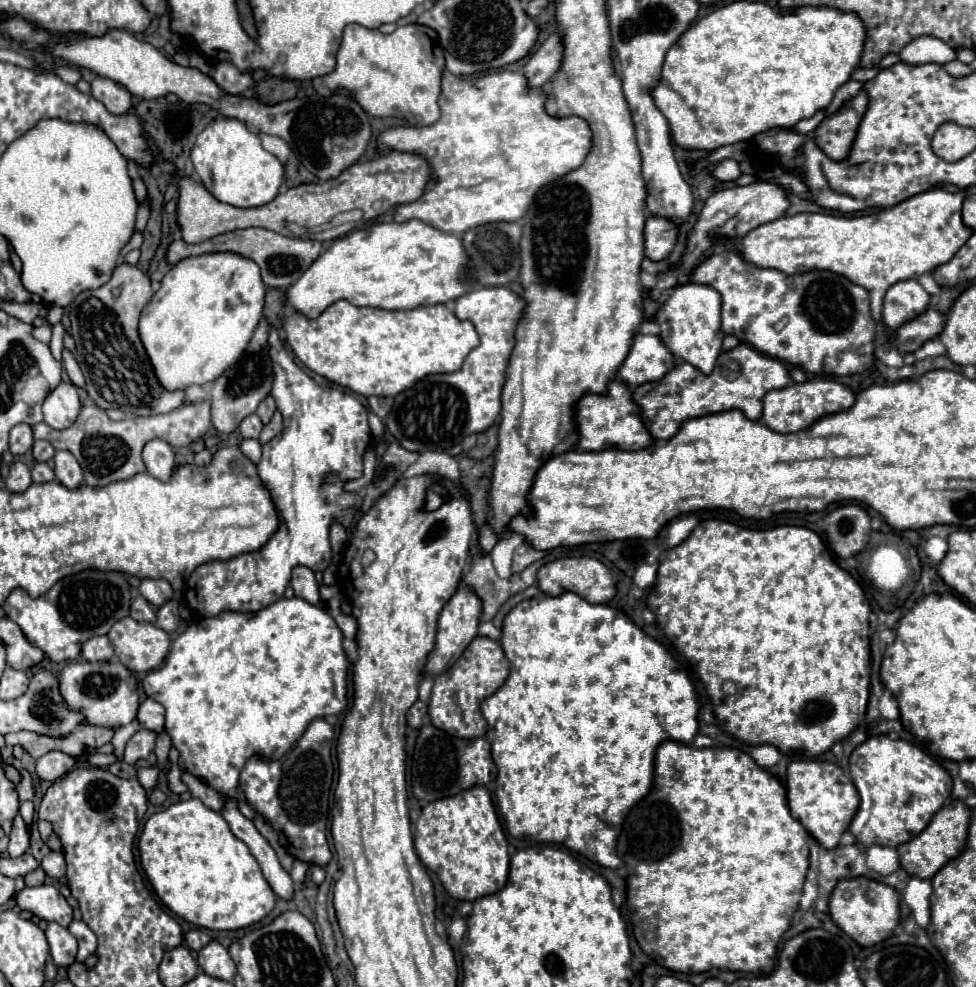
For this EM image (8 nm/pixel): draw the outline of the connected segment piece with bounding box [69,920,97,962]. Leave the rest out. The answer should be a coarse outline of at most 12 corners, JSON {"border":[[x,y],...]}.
{"border":[[73,920],[71,934],[79,940],[79,962],[95,952],[97,936],[85,922]]}

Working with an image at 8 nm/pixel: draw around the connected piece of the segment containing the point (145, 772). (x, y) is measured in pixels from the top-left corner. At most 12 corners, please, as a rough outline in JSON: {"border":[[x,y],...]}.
{"border":[[139,768],[137,780],[145,790],[157,786],[159,770]]}

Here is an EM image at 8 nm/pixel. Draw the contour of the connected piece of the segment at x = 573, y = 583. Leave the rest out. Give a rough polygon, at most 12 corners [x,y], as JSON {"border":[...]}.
{"border":[[587,556],[539,568],[547,596],[575,592],[607,604],[617,592],[611,572]]}

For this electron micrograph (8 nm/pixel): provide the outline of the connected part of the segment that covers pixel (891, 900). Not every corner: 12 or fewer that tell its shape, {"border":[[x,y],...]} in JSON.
{"border":[[859,876],[839,880],[831,920],[875,946],[899,924],[897,892]]}

